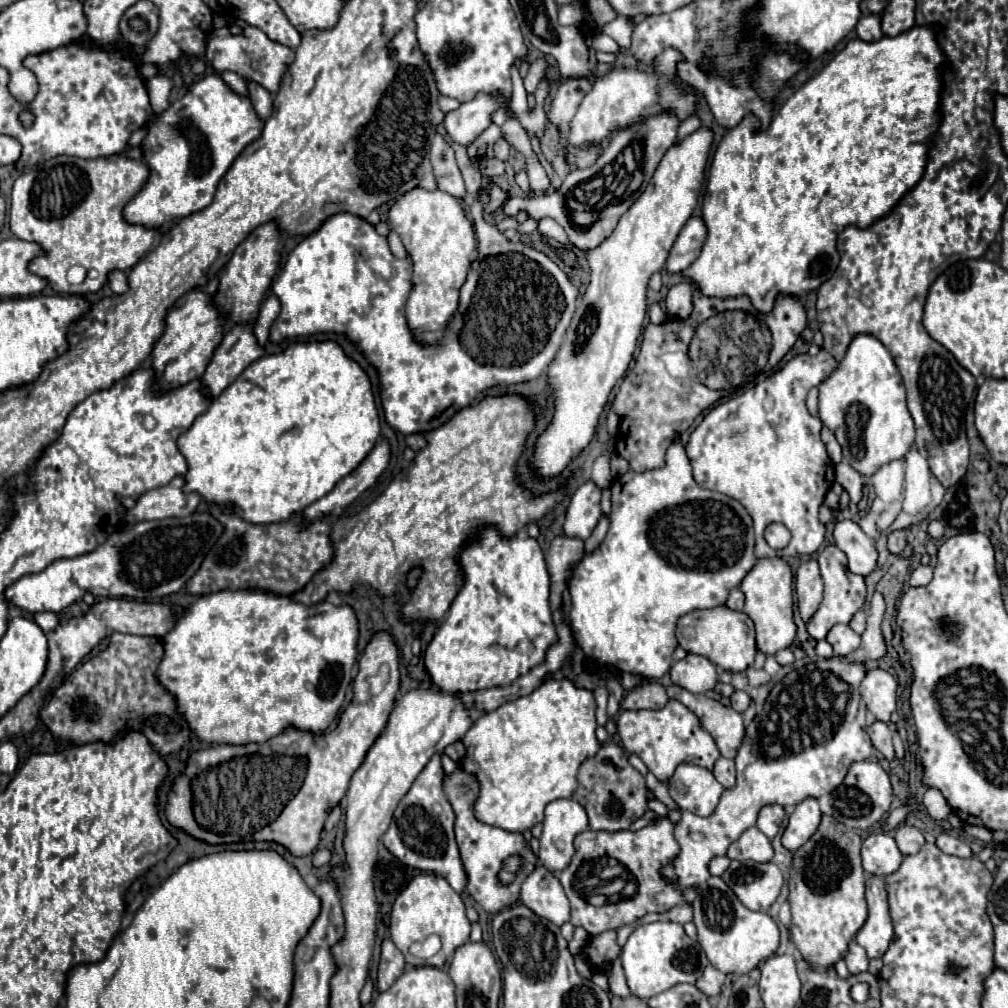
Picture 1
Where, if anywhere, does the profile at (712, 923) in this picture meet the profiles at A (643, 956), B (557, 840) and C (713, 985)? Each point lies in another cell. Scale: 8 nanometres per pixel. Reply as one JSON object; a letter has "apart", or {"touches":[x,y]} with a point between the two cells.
{"A":{"touches":[703,951]},"B":"apart","C":{"touches":[719,970]}}

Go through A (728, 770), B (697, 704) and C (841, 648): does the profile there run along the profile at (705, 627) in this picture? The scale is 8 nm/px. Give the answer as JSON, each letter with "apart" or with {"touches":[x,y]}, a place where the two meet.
{"A":"apart","B":"apart","C":"apart"}

